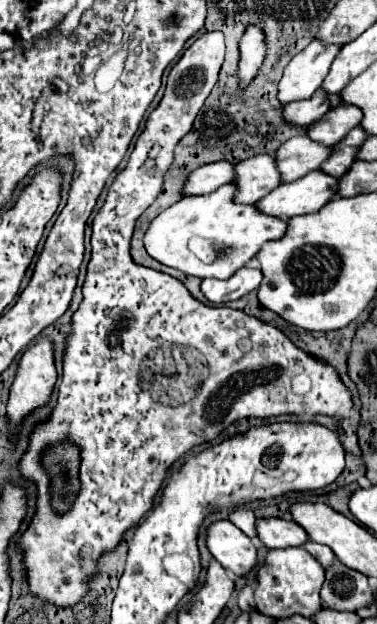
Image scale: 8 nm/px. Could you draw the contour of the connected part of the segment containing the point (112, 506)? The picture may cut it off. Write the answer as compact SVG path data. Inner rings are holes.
M206 32L182 54L170 70L166 92L158 108L148 116L146 128L138 136L126 168L118 172L108 188L106 202L92 222L92 258L82 288L84 300L72 318L72 334L64 354L64 378L58 388L58 406L52 418L36 428L30 438L30 450L20 462L22 476L38 486L36 516L20 538L28 568L28 586L38 598L58 608L74 606L80 600L88 590L88 578L96 570L96 560L106 550L116 548L124 532L152 508L152 500L164 484L170 466L194 446L214 440L240 418L290 414L310 420L316 414L346 416L352 410L352 396L340 382L338 372L322 360L314 360L306 356L306 352L300 352L278 328L246 316L240 310L206 306L192 298L180 280L134 264L130 256L134 224L162 190L162 178L174 158L174 146L190 132L196 114L212 92L224 62L224 50L222 32ZM64 442L80 448L80 488L72 496L70 508L58 514L50 506L50 474L42 464L42 456L52 446Z

